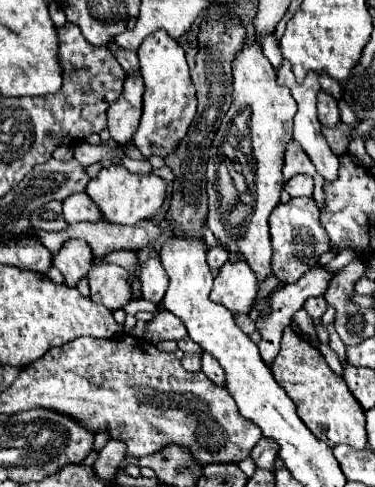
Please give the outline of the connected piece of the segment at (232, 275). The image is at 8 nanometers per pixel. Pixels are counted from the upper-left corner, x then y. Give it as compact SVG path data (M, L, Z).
M237 260L225 262L223 268L219 270L211 290L211 300L223 304L233 314L249 314L255 294L257 294L255 274L245 262Z

